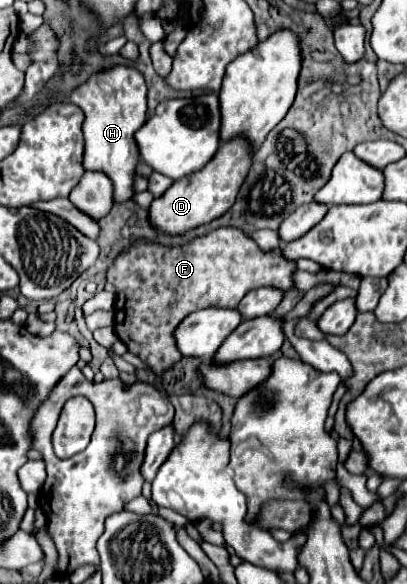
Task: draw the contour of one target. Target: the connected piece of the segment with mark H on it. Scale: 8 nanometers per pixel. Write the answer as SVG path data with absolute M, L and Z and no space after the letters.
M117 65L105 73L91 75L85 85L73 91L71 101L85 113L85 171L105 173L113 181L113 203L125 203L135 195L135 169L139 163L139 147L135 143L135 131L147 121L147 87L137 69Z

